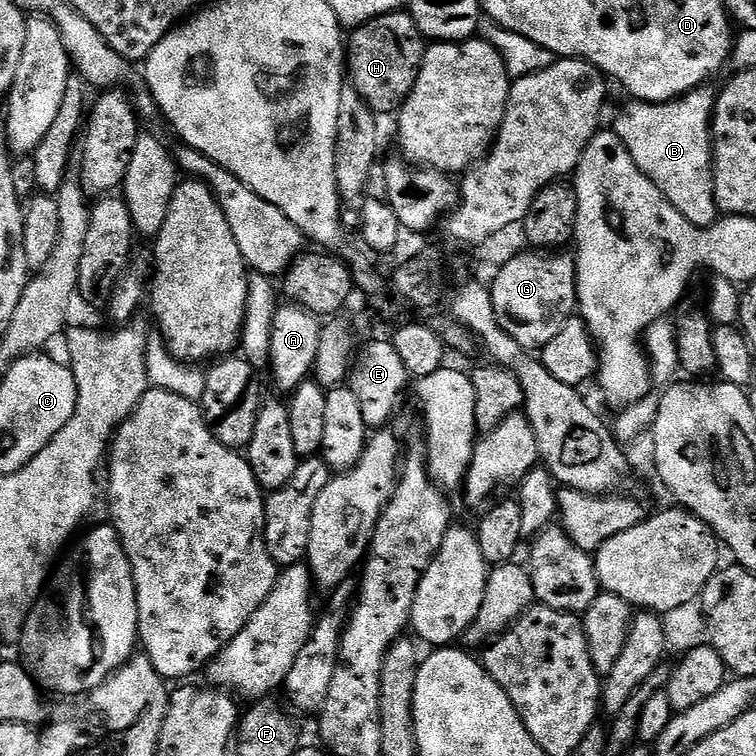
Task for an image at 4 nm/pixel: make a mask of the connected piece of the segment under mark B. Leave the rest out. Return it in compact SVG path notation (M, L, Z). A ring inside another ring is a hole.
M701 86L695 88L693 92L688 92L684 96L678 97L677 100L668 100L665 104L628 102L628 105L624 108L624 113L617 118L616 125L614 125L616 137L623 142L626 150L630 154L630 158L632 158L638 166L638 170L640 170L650 182L654 182L654 186L658 186L658 190L662 190L662 194L674 206L674 210L678 210L690 223L699 228L708 228L718 219L718 209L716 207L716 199L714 198L714 190L712 189L712 110L716 107L717 93L715 91L711 92L710 89L711 87Z

